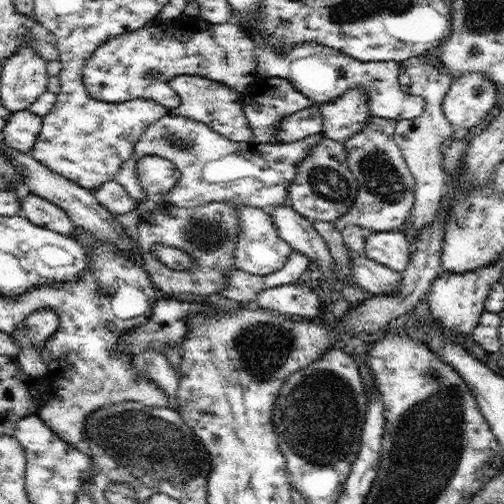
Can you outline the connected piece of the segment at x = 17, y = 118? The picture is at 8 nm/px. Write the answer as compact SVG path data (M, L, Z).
M29 108L11 113L1 130L4 141L13 149L30 153L42 128L42 117Z

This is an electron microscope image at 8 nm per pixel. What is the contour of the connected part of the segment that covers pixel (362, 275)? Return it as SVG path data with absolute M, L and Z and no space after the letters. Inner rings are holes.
M365 253L360 256L350 255L350 263L354 271L354 282L370 295L394 295L400 290L401 273L368 258Z

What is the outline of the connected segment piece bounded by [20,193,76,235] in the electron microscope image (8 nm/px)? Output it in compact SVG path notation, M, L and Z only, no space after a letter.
M23 193L20 197L20 210L36 226L46 227L60 234L71 235L76 228L76 224L62 208L36 194Z

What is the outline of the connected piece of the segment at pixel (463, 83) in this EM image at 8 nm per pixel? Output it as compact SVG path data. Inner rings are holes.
M468 72L460 78L455 78L442 103L444 116L452 125L476 131L482 126L484 118L490 118L489 111L496 104L495 97L498 89L488 78L484 78L480 72Z

